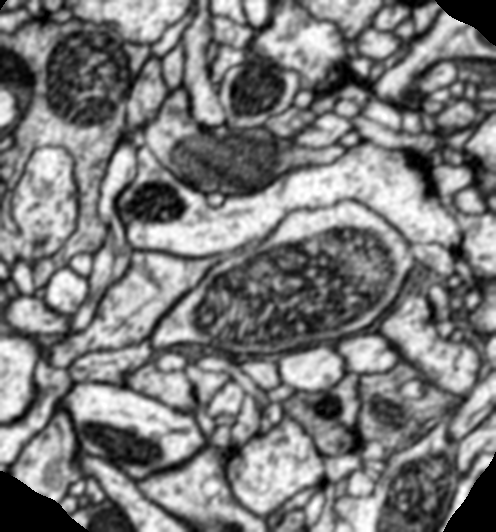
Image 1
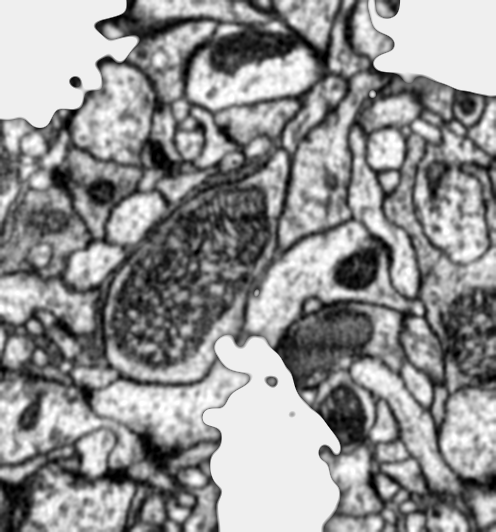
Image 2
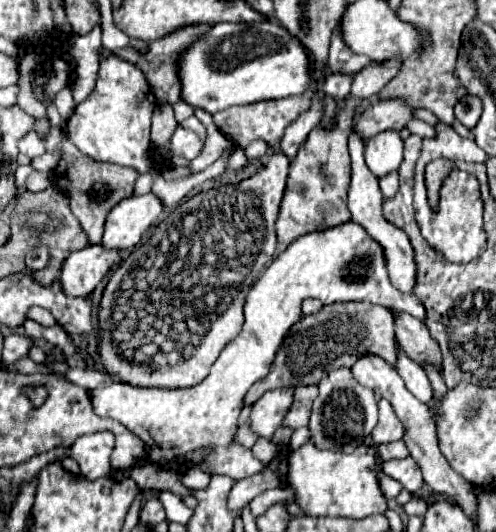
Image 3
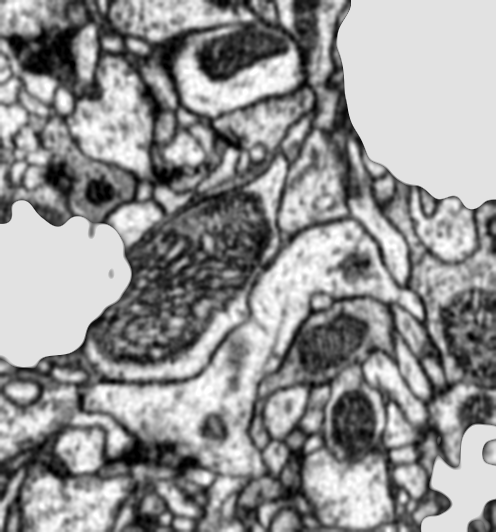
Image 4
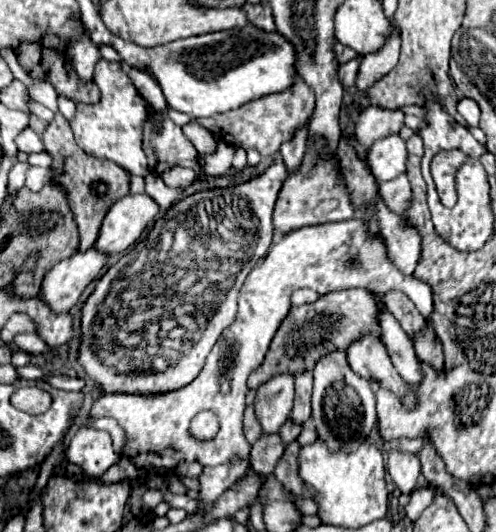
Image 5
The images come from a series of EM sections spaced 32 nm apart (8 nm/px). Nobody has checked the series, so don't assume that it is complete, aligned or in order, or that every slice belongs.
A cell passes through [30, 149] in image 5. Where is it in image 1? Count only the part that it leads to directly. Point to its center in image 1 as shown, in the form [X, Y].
[359, 483]

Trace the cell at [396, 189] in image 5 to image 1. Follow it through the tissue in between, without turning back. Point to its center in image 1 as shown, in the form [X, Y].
[81, 263]

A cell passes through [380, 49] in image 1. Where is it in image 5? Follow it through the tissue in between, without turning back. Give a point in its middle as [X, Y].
[282, 514]

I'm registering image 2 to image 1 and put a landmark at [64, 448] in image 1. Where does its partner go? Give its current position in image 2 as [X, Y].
[303, 13]

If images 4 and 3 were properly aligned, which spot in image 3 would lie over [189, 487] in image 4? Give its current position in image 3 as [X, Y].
[185, 492]

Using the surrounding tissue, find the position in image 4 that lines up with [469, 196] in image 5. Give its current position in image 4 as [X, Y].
[448, 205]

